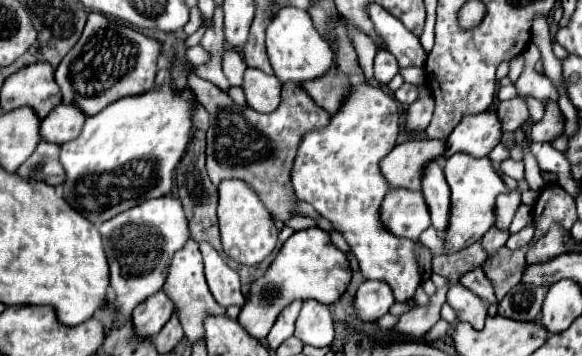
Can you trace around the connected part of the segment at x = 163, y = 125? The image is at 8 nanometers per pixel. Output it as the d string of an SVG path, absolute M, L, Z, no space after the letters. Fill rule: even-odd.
M165 81L163 85L153 87L151 91L119 99L105 107L101 113L87 117L81 137L61 145L61 163L67 173L63 197L85 219L93 221L95 225L101 225L111 217L135 207L137 203L169 195L173 189L175 169L191 139L193 111L197 103L197 95L189 85L185 85L183 89L175 89L171 81Z

